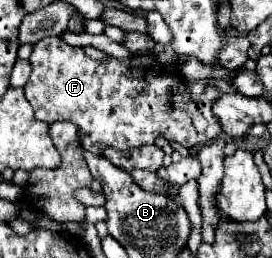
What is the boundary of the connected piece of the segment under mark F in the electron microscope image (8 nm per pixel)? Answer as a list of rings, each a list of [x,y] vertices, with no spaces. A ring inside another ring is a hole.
[[[53,36],[53,38],[43,38],[33,46],[29,62],[33,66],[33,72],[29,82],[25,84],[25,96],[35,110],[35,118],[47,124],[57,120],[73,122],[75,126],[79,126],[83,148],[91,154],[103,156],[103,148],[107,146],[119,150],[131,150],[143,144],[153,144],[155,138],[159,136],[165,136],[169,142],[175,140],[185,148],[193,148],[193,146],[203,146],[205,142],[211,142],[221,134],[219,118],[211,110],[213,102],[221,96],[221,92],[213,84],[207,84],[201,98],[193,100],[189,96],[189,82],[183,80],[179,72],[177,74],[171,72],[173,66],[171,62],[161,64],[153,54],[129,56],[125,60],[109,58],[109,62],[99,64],[93,58],[89,58],[83,52],[83,48],[69,46],[59,36]]]

